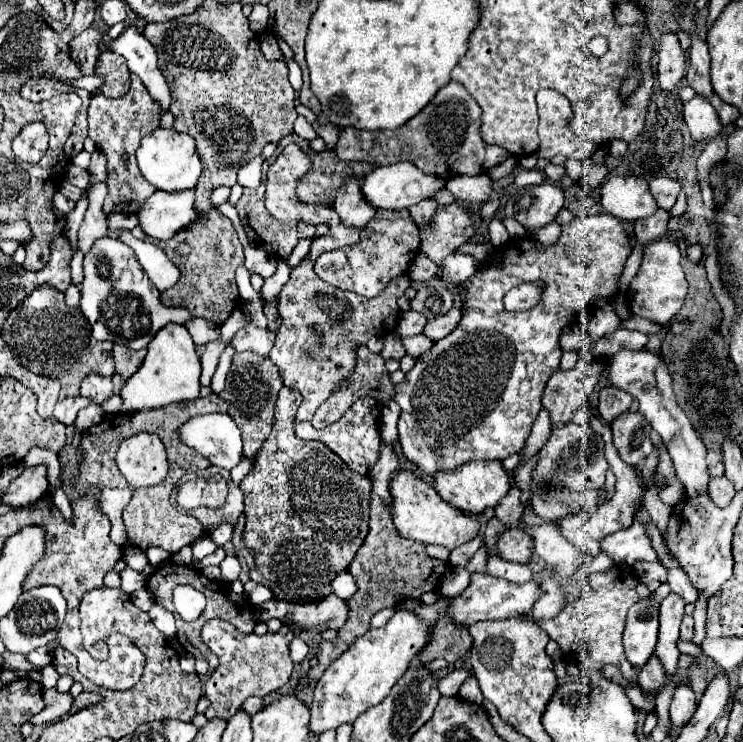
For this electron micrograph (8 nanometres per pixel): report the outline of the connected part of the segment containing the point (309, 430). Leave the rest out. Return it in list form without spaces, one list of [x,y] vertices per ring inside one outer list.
[[[365,396],[365,398],[359,398],[347,412],[341,420],[337,420],[335,424],[331,426],[325,426],[323,430],[315,430],[311,426],[311,422],[303,422],[303,432],[295,432],[297,438],[301,440],[315,440],[315,442],[323,442],[331,452],[339,454],[343,458],[343,462],[357,474],[363,474],[367,476],[371,470],[373,470],[373,464],[377,462],[379,458],[379,404],[375,398],[371,396]]]

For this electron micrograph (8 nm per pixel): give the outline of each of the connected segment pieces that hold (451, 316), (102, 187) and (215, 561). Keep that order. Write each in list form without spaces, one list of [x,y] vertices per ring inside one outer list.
[[[455,306],[455,308],[451,308],[451,312],[447,312],[445,316],[439,316],[439,318],[435,318],[435,320],[427,320],[423,334],[435,342],[435,340],[439,340],[441,336],[447,336],[449,332],[455,330],[455,326],[459,324],[459,316],[461,316],[461,310]]]
[[[103,182],[93,184],[89,190],[89,208],[87,208],[85,220],[79,228],[79,250],[83,254],[89,252],[89,248],[93,246],[95,240],[111,234],[111,230],[107,226],[107,214],[103,212],[105,194],[107,194],[107,184],[103,184]]]
[[[217,548],[213,554],[209,554],[207,558],[203,558],[199,564],[193,564],[193,568],[203,570],[205,566],[219,566],[219,564],[221,564],[221,560],[223,560],[225,556],[227,556],[227,554],[225,554],[225,550],[223,550],[223,548]]]

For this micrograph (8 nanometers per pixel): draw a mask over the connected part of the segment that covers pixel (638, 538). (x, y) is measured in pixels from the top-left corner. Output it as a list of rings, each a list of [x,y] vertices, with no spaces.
[[[641,508],[639,516],[635,518],[631,528],[613,532],[601,540],[601,552],[607,554],[615,564],[633,566],[635,560],[649,560],[655,562],[655,550],[651,548],[651,540],[643,536],[641,520],[649,520],[645,508]]]

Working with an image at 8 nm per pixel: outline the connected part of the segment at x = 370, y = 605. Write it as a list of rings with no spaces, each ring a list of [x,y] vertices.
[[[371,492],[369,498],[371,498],[369,534],[367,534],[365,542],[363,542],[363,546],[359,548],[359,552],[355,554],[353,562],[347,568],[347,572],[353,574],[355,584],[357,584],[357,592],[351,598],[345,600],[347,606],[349,606],[347,622],[337,632],[337,636],[333,640],[319,642],[319,652],[317,652],[319,664],[309,670],[309,676],[307,676],[305,684],[309,680],[319,680],[319,676],[329,668],[329,664],[349,648],[349,644],[355,640],[355,636],[361,636],[363,632],[369,630],[371,618],[373,618],[377,610],[393,606],[393,602],[399,600],[399,596],[421,598],[421,594],[435,590],[437,582],[439,582],[439,576],[449,566],[449,562],[441,562],[441,560],[429,558],[423,544],[421,546],[411,546],[409,540],[403,540],[395,532],[395,528],[391,524],[389,510],[385,508],[383,500],[373,492]]]

